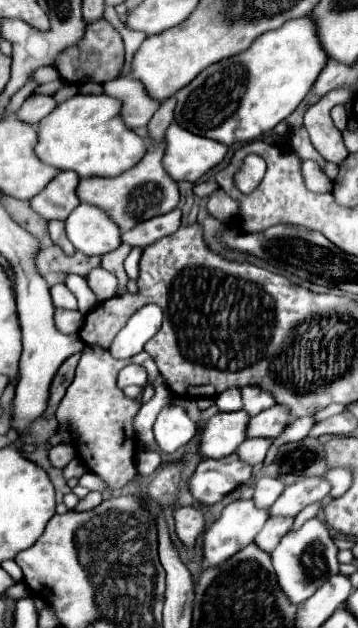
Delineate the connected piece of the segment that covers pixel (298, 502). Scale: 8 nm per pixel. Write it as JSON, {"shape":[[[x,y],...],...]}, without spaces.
{"shape":[[[308,477],[282,491],[282,497],[268,509],[270,517],[296,517],[306,505],[322,501],[330,491],[330,485],[322,477]]]}

